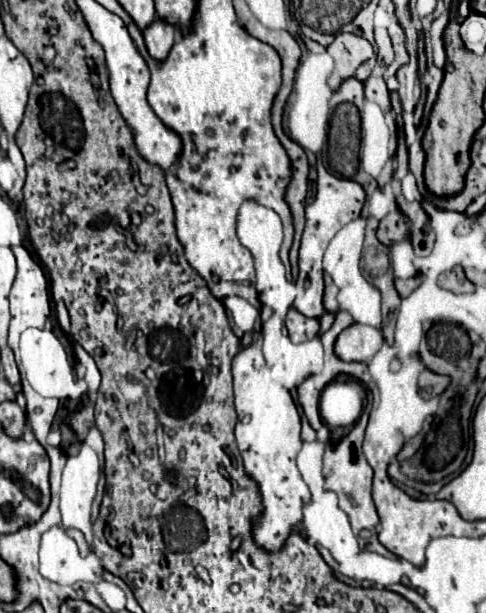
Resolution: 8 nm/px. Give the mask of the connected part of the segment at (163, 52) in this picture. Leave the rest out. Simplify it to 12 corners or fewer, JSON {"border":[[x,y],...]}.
{"border":[[159,18],[143,32],[149,56],[163,62],[175,28]]}

